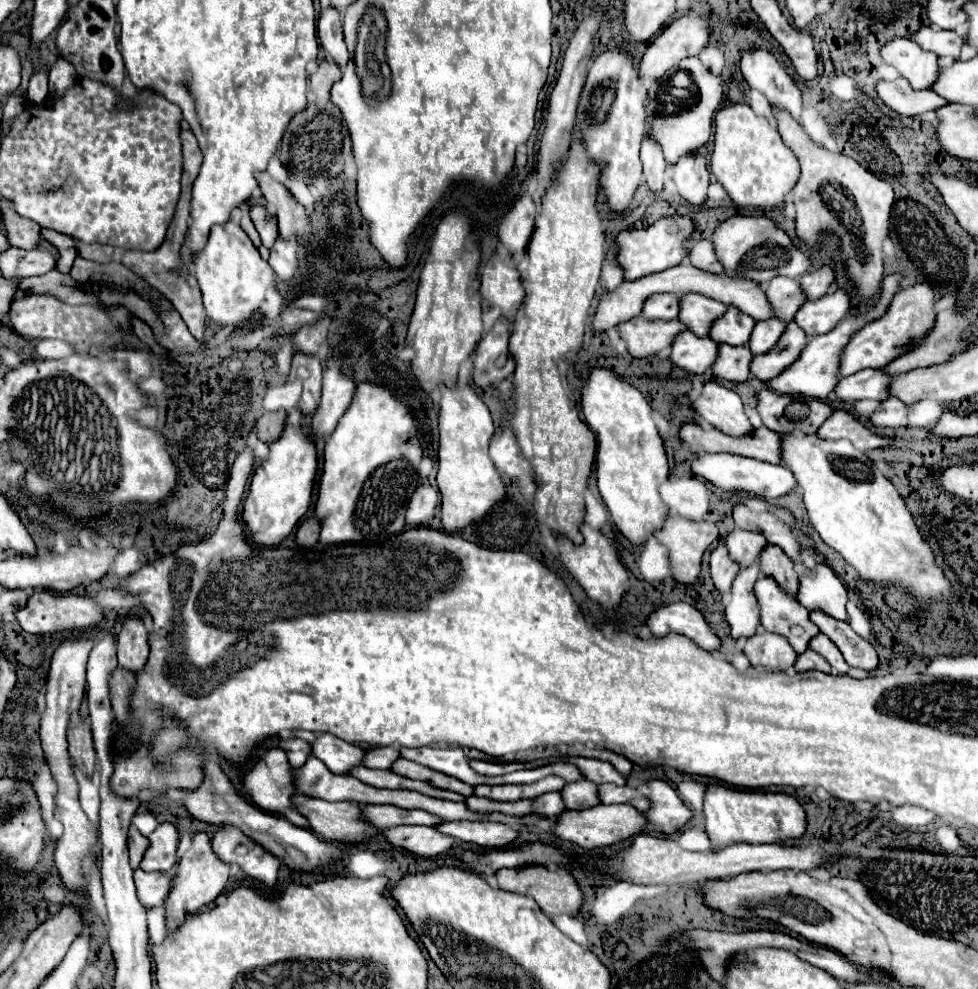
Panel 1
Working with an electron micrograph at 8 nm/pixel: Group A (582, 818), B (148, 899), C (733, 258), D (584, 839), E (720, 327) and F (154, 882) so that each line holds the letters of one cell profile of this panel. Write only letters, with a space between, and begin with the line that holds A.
A D
B F
C
E

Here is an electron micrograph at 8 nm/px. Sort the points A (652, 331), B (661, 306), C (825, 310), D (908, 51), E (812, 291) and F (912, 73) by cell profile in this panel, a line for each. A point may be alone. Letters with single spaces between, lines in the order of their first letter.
A
B
C
D F
E

